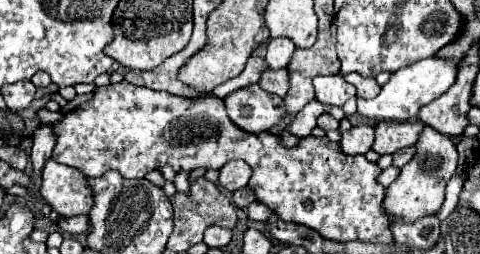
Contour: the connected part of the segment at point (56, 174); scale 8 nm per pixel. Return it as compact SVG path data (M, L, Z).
M52 159L42 170L40 198L58 212L60 218L88 214L94 204L94 192L90 190L86 174Z

